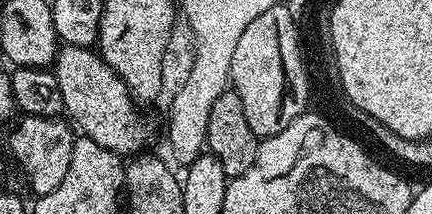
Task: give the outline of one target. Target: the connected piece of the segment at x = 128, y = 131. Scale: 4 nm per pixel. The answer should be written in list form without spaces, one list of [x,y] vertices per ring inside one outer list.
[[[61,44],[51,71],[59,82],[59,94],[63,94],[64,115],[81,127],[81,136],[99,142],[103,150],[116,152],[122,158],[132,158],[148,149],[145,147],[153,140],[152,122],[137,109],[140,108],[138,101],[129,93],[119,74],[115,74],[93,48]]]

